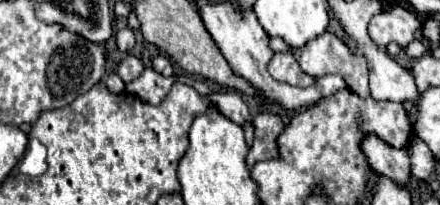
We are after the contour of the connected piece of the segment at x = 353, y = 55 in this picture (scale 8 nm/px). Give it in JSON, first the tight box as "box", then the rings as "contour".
{"box":[299,33,369,97],"contour":[[[323,33],[317,41],[309,41],[299,53],[299,67],[311,77],[337,73],[345,79],[347,87],[359,97],[369,97],[367,63],[361,53],[349,49],[333,33]]]}

